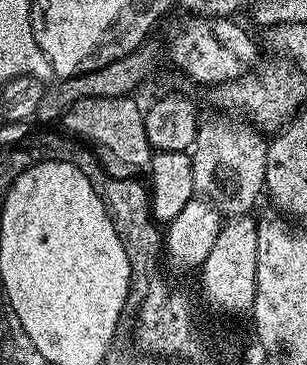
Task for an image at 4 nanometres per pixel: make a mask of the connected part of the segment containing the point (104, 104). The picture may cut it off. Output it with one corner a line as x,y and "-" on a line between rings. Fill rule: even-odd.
129,95
76,101
64,113
62,125
68,129
84,129
85,135
89,137
87,140
93,146
101,145
110,156
117,157
122,164
129,165
132,169
151,170
154,150
150,139
146,139
144,109
136,99
135,96

